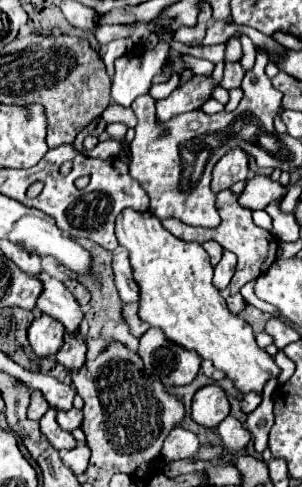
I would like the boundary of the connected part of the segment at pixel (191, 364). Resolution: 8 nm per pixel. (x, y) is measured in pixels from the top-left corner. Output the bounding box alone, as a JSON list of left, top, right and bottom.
[139,328,201,386]

